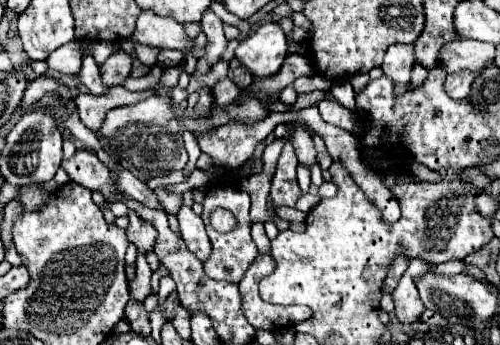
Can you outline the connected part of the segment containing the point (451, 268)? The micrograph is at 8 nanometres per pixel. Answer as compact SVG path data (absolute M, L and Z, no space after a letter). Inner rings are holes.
M448 261L448 263L442 263L442 265L436 265L432 269L436 275L446 275L446 277L454 277L458 273L464 271L464 261Z

